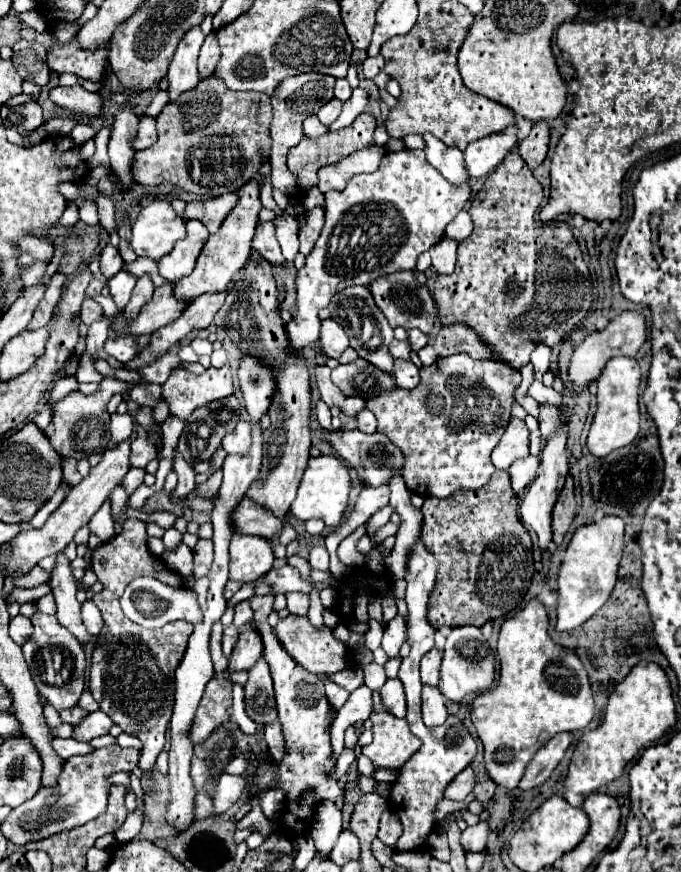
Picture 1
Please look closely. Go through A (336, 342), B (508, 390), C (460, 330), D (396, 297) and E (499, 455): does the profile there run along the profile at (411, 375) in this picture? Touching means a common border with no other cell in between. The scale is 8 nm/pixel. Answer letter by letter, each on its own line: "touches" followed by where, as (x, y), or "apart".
A: apart
B: touches (412, 387)
C: apart
D: apart
E: apart

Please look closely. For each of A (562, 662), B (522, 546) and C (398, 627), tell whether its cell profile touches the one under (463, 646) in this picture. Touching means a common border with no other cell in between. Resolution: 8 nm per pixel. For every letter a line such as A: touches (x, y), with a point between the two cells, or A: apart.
A: touches (484, 691)
B: touches (464, 625)
C: apart

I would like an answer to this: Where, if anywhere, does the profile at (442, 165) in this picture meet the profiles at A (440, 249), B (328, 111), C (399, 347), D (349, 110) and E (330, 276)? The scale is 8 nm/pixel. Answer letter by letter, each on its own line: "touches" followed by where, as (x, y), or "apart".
A: apart
B: apart
C: apart
D: apart
E: touches (439, 171)

